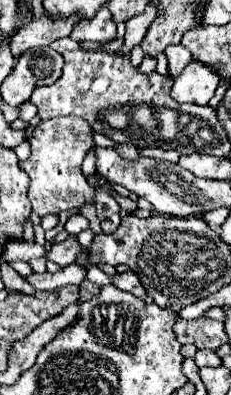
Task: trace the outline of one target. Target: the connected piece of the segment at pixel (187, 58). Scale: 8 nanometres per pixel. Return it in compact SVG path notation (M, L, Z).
M178 44L178 46L168 46L168 48L164 50L164 54L166 54L166 58L168 58L168 76L170 76L170 78L176 78L176 76L184 70L184 66L186 66L188 62L192 62L192 54L190 54L182 44Z

